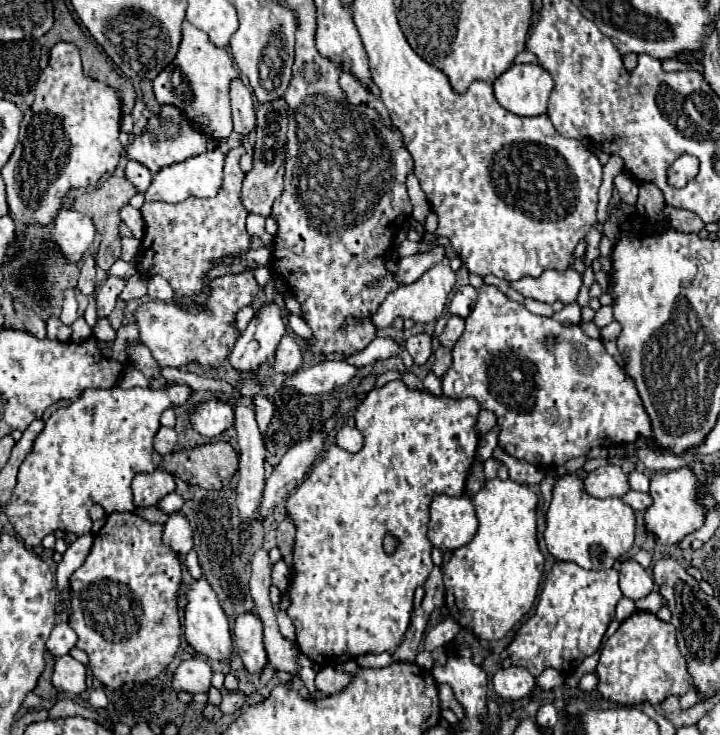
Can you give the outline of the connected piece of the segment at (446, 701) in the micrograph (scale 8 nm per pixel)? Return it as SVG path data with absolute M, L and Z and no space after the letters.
M440 685L440 687L438 687L438 693L440 693L440 705L442 705L442 707L448 707L448 709L452 709L456 715L464 717L464 711L462 711L460 703L454 699L452 689L450 689L448 685Z

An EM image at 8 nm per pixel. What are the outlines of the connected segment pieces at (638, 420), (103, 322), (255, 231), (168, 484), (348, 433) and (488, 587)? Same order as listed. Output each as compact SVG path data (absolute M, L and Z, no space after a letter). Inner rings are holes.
M482 285L478 289L478 301L476 301L476 307L472 309L472 313L466 317L466 329L464 333L460 335L460 339L456 341L454 345L454 361L452 361L452 367L448 369L448 373L442 377L442 391L444 395L452 397L452 399L462 399L462 397L474 397L478 399L480 407L482 409L488 409L488 411L494 411L496 417L498 417L498 433L500 433L500 447L516 457L516 459L522 459L522 461L528 461L540 469L550 469L550 467L558 467L558 465L564 465L568 459L572 457L580 457L580 455L588 455L588 451L592 447L612 447L612 441L614 441L614 447L620 447L620 445L626 445L626 443L634 443L636 439L646 439L652 435L652 425L650 425L650 417L642 405L642 399L638 395L638 389L632 381L632 377L626 375L626 371L614 361L614 357L606 351L602 339L590 339L582 329L580 325L562 325L558 323L556 319L552 317L540 317L540 315L534 315L530 313L522 303L516 303L512 299L508 299L500 289L496 287L490 287L490 285ZM546 337L554 337L554 345L546 345L544 339Z
M100 317L92 329L94 329L94 335L96 335L100 341L112 341L112 337L116 335L116 331L112 329L108 317Z
M248 215L248 221L246 221L246 231L250 237L258 237L262 239L262 243L266 247L272 247L272 239L268 239L270 235L264 233L264 217L256 217L256 215Z
M158 467L152 473L136 475L132 483L132 491L134 491L136 507L150 507L150 505L158 505L162 497L176 491L176 481L172 473Z
M344 425L336 433L336 445L350 451L350 453L358 453L364 445L364 439L362 439L362 433L356 427Z
M490 479L472 497L478 517L474 539L456 549L444 567L446 605L456 623L472 629L480 639L502 639L532 607L544 571L538 547L538 495L512 479Z

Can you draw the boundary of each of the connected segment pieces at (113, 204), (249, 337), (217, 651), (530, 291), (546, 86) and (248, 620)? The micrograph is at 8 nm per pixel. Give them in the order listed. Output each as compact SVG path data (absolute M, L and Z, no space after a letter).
M110 175L102 185L98 185L98 189L92 189L88 193L84 193L82 197L74 199L74 209L76 211L82 211L82 213L88 213L98 229L98 233L102 235L102 241L100 241L100 247L98 247L98 253L96 253L96 263L100 269L108 271L110 265L116 261L116 257L120 255L120 235L118 235L118 225L120 225L120 209L124 205L130 203L130 199L138 193L138 189L126 179L126 177L116 177L116 175Z
M276 303L264 305L234 343L228 357L230 365L238 373L256 373L258 367L272 357L284 333L286 319L282 309Z
M204 579L194 581L188 591L188 605L184 611L184 629L186 629L186 639L194 647L194 651L198 651L214 661L228 661L234 657L230 619L224 613L224 609L220 607L216 593Z
M572 267L564 271L546 269L540 277L522 277L518 281L510 281L510 287L536 301L572 303L576 301L582 287L582 275L576 273Z
M514 63L493 84L498 103L516 115L540 115L546 113L548 97L552 91L552 77L540 65Z
M242 613L236 617L234 623L234 647L238 657L244 661L244 667L250 673L260 673L268 659L264 653L262 641L262 625L256 613Z

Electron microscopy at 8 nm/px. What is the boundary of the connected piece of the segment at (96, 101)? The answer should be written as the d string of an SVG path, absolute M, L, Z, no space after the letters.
M56 43L50 51L50 63L42 71L36 87L36 101L24 113L20 123L20 141L2 169L2 179L6 183L10 217L22 225L44 225L52 227L54 219L62 207L62 201L70 189L96 187L98 181L114 173L120 157L122 145L118 141L120 133L120 99L116 91L100 81L92 81L82 73L80 51L74 43Z

